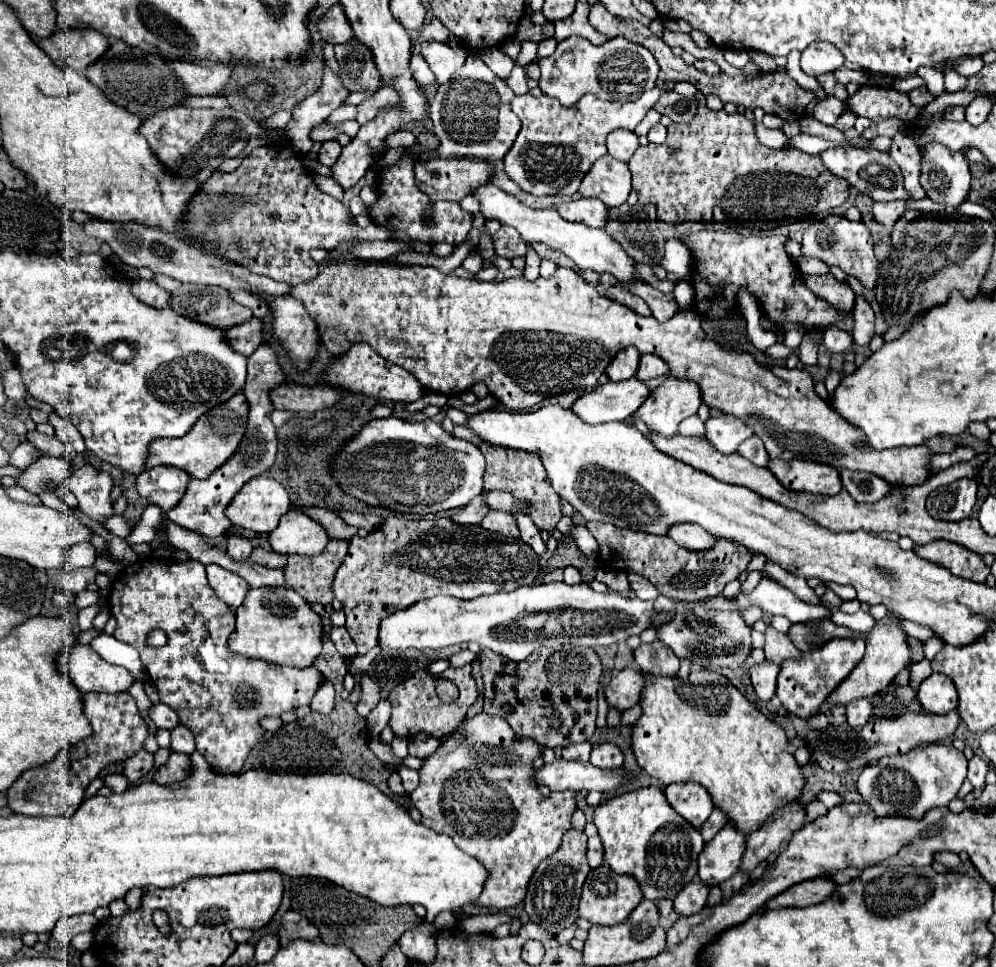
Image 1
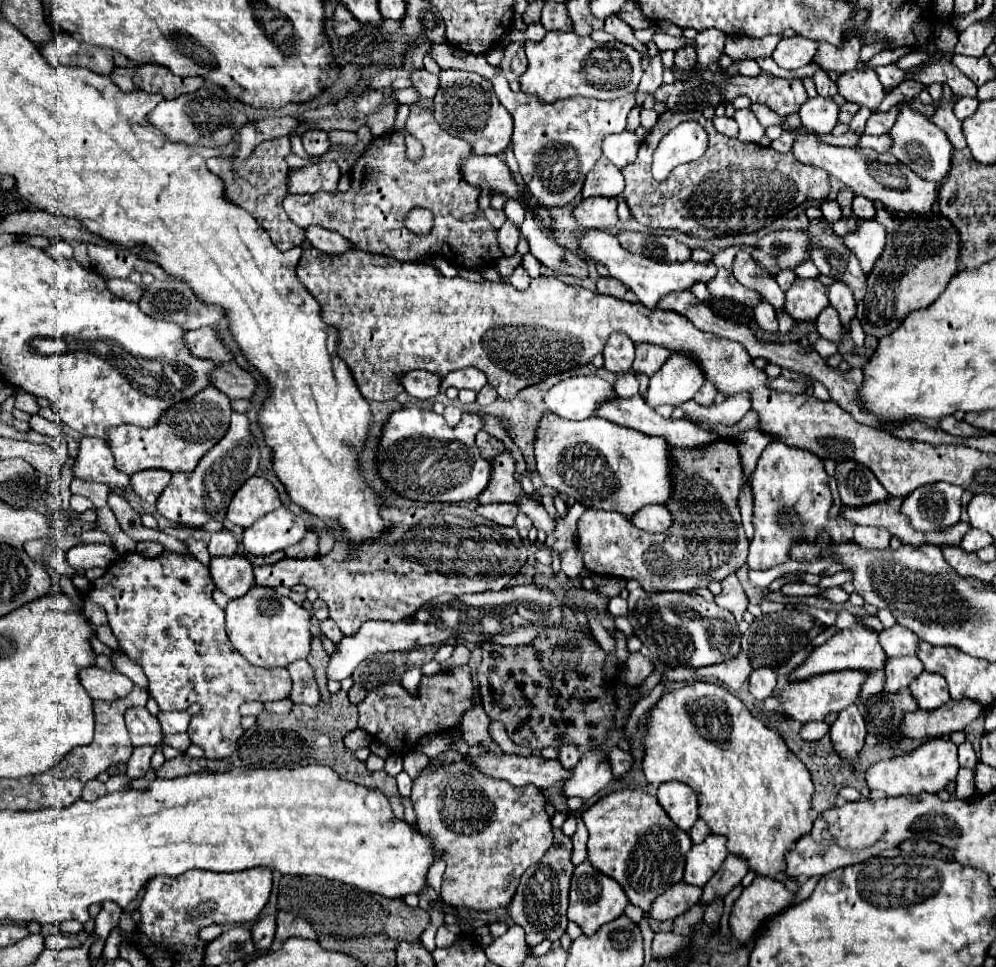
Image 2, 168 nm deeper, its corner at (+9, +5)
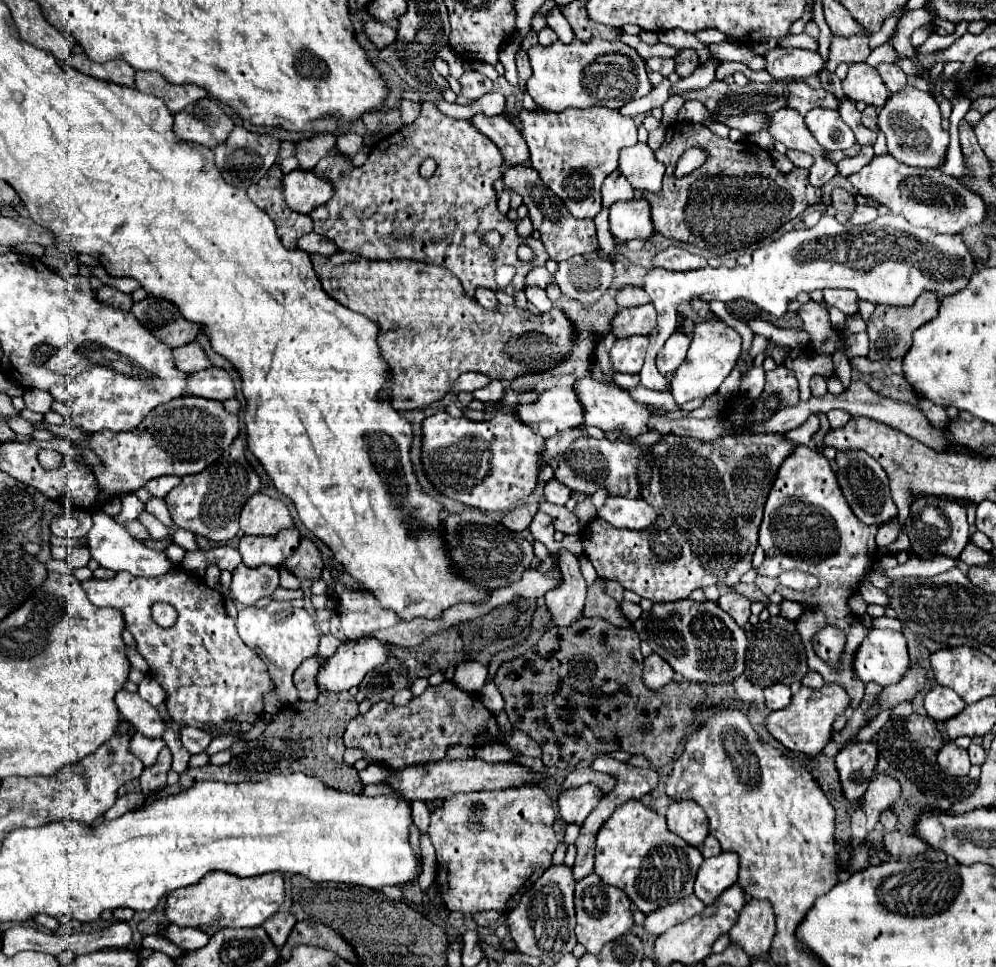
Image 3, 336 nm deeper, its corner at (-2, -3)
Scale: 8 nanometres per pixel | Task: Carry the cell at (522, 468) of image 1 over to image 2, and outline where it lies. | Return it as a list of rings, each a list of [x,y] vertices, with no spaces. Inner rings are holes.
[[[480,431],[480,433],[478,433],[476,445],[480,447],[480,451],[482,451],[482,455],[484,455],[486,459],[494,459],[494,457],[504,449],[504,443],[498,441],[496,437],[492,437],[492,435],[486,433],[486,431]]]

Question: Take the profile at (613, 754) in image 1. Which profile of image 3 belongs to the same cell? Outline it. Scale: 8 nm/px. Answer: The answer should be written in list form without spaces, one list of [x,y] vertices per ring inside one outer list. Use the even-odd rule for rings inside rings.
[[[581,785],[575,789],[565,789],[561,791],[557,805],[559,805],[559,813],[567,823],[583,823],[585,817],[595,809],[595,805],[601,801],[603,791],[593,785]]]

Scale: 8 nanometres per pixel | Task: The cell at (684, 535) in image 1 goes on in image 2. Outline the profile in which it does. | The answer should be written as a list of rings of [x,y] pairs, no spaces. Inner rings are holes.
[[[646,505],[646,509],[638,509],[634,517],[626,517],[626,519],[634,527],[648,533],[664,533],[672,523],[672,517],[664,505]]]

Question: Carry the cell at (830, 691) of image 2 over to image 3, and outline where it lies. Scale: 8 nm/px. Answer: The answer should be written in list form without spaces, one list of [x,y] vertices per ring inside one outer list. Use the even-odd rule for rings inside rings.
[[[827,683],[821,689],[811,689],[811,687],[803,687],[801,685],[797,689],[797,693],[793,695],[793,701],[785,709],[773,711],[767,717],[765,727],[787,749],[803,751],[807,755],[817,755],[817,753],[821,753],[825,743],[831,739],[833,721],[837,717],[845,715],[847,709],[851,709],[851,697],[847,695],[845,687],[841,687],[837,683]]]

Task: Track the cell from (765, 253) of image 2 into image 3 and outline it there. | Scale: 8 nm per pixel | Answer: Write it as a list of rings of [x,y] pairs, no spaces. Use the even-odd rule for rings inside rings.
[[[887,213],[877,217],[867,227],[841,225],[835,217],[823,215],[821,221],[803,231],[789,231],[775,239],[767,247],[759,247],[753,253],[753,261],[747,267],[701,267],[687,273],[675,273],[661,267],[647,271],[643,289],[651,297],[657,309],[657,329],[651,333],[645,365],[639,373],[641,385],[655,391],[667,391],[669,379],[665,379],[655,367],[655,355],[675,329],[675,317],[679,305],[697,297],[703,301],[735,301],[747,299],[767,311],[773,317],[787,313],[789,301],[801,291],[815,291],[827,287],[847,287],[857,291],[859,299],[883,305],[909,307],[921,291],[935,291],[937,297],[957,293],[967,287],[969,277],[977,271],[977,265],[969,257],[961,235],[939,235],[929,229],[917,229],[903,217]]]

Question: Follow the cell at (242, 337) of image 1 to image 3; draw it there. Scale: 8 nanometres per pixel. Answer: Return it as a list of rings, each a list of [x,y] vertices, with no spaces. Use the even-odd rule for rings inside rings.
[[[197,341],[183,345],[181,349],[175,349],[175,361],[177,361],[177,367],[185,373],[197,373],[213,365]]]

